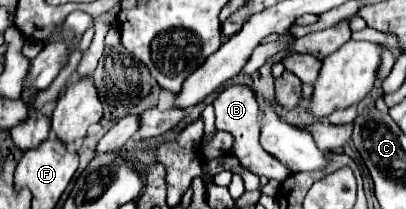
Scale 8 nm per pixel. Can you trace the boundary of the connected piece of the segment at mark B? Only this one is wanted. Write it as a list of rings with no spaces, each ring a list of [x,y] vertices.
[[[229,85],[223,93],[217,95],[217,99],[213,101],[213,107],[215,107],[215,127],[219,131],[227,131],[233,135],[231,155],[235,155],[239,159],[239,163],[245,169],[249,169],[251,173],[255,173],[257,177],[285,181],[285,177],[291,171],[283,163],[279,163],[275,157],[271,157],[267,151],[263,151],[263,147],[259,143],[259,125],[257,125],[259,105],[257,105],[255,93],[245,85]]]

